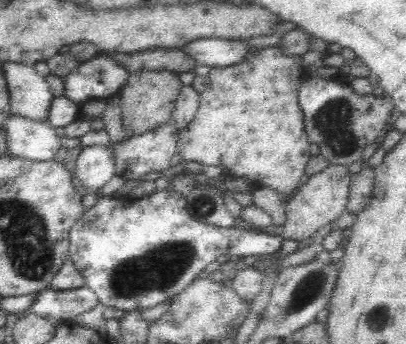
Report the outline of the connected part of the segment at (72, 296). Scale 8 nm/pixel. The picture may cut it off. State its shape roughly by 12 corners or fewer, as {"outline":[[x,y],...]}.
{"outline":[[86,284],[36,292],[27,311],[57,324],[90,311]]}

